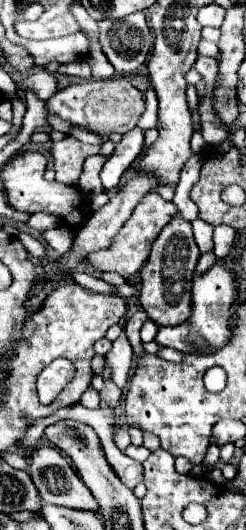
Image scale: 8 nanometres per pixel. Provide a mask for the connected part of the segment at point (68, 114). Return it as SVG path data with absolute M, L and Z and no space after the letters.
M124 77L116 79L98 79L92 83L78 83L70 85L62 91L56 91L52 99L46 101L50 113L60 115L74 125L88 129L96 135L110 135L110 133L126 133L136 127L138 117L144 113L142 107L142 93Z

